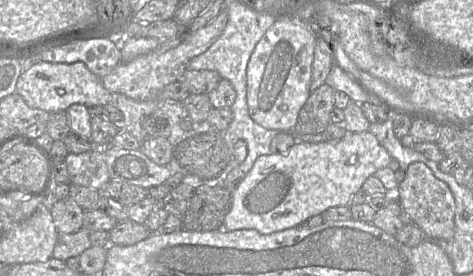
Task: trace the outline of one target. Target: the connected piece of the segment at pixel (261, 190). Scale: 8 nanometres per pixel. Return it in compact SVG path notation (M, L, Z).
M370 132L347 134L339 141L310 143L297 141L286 153L259 156L252 169L232 193L232 204L224 218L222 229L234 231L255 229L267 235L303 225L309 218L336 206L350 206L351 198L362 189L364 182L392 160L388 151Z

